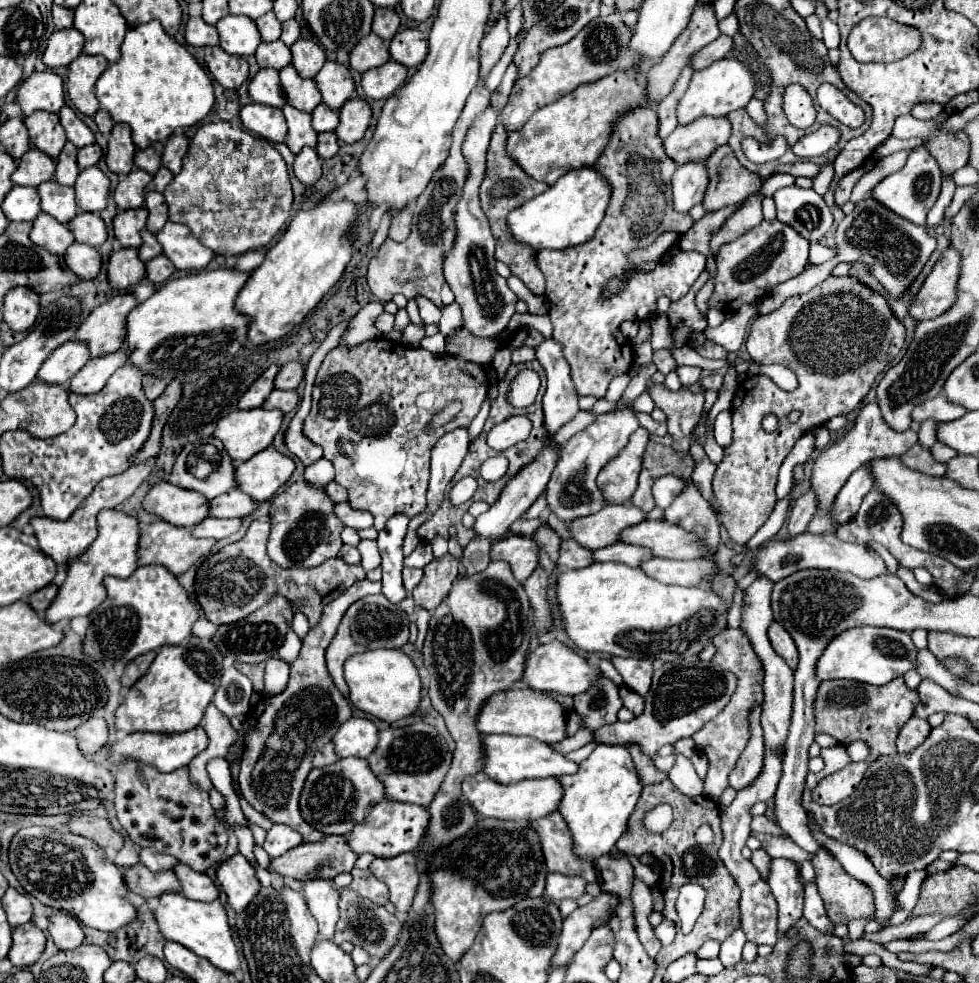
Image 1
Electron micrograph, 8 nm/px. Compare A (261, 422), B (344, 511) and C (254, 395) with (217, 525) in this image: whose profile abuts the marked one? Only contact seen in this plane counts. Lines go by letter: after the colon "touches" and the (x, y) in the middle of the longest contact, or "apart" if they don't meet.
A: apart
B: apart
C: apart

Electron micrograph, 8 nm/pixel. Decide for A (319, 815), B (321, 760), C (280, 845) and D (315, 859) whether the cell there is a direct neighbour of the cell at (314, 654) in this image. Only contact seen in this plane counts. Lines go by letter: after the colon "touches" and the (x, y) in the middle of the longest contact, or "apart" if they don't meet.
A: touches (300, 807)
B: touches (318, 751)
C: touches (292, 828)
D: touches (314, 841)

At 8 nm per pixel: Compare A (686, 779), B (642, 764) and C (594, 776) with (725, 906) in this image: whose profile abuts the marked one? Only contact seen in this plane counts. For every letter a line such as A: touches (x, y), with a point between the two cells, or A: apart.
A: touches (680, 790)
B: touches (656, 782)
C: touches (630, 817)

